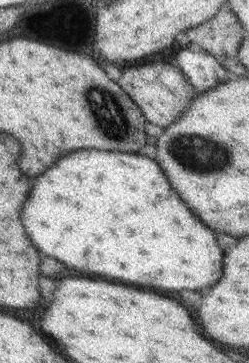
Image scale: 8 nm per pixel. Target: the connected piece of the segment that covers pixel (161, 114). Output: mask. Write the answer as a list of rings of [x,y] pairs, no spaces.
[[[148,63],[148,65],[124,69],[122,77],[118,79],[118,85],[142,109],[148,122],[160,127],[174,123],[174,119],[186,111],[188,103],[196,95],[196,89],[190,85],[189,81],[186,81],[186,76],[182,71],[178,67],[172,67],[166,63]]]

